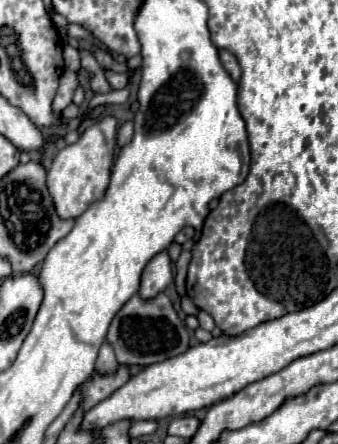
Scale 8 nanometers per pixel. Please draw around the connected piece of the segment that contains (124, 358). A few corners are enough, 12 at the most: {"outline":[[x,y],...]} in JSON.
{"outline":[[164,292],[134,294],[106,342],[126,366],[148,366],[190,348]]}

